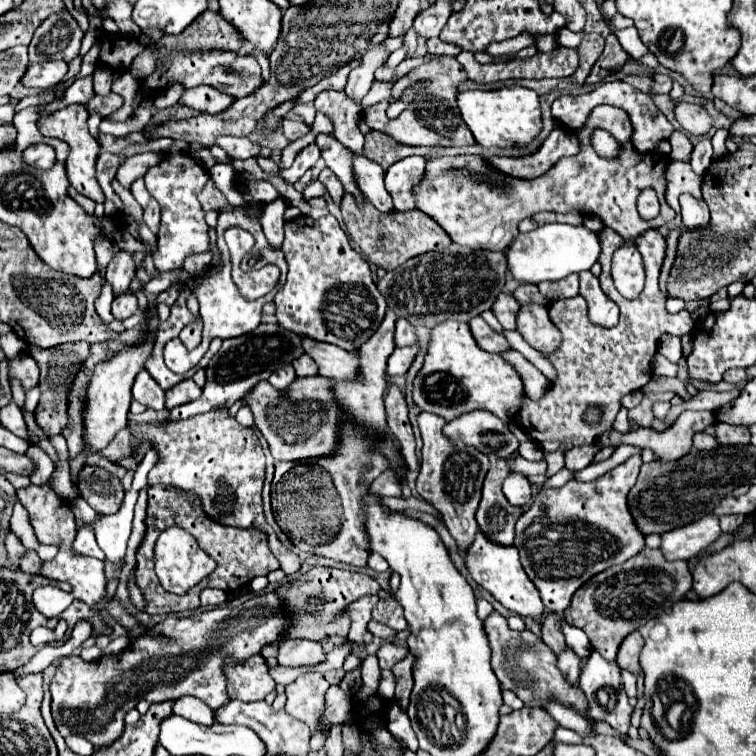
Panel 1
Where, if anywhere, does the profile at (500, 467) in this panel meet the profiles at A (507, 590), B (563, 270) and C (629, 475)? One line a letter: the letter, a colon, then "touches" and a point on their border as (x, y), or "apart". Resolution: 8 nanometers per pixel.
A: touches (494, 541)
B: apart
C: touches (515, 528)

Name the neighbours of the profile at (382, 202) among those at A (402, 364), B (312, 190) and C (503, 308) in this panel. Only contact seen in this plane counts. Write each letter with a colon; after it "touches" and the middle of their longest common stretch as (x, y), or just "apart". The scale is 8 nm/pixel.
A: apart
B: apart
C: apart

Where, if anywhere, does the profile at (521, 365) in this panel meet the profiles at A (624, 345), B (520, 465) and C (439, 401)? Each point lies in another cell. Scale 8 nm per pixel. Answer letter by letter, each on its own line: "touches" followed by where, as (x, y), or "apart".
A: touches (541, 396)
B: apart
C: touches (517, 371)

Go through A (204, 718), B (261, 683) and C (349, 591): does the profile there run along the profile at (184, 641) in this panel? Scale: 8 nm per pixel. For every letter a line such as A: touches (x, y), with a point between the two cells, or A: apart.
A: touches (196, 698)
B: touches (224, 673)
C: touches (284, 612)

